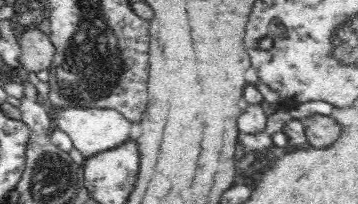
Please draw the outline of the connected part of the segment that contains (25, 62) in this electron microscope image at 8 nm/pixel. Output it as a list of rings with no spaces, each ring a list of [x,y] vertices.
[[[36,27],[33,31],[22,33],[19,44],[21,54],[19,55],[18,66],[34,73],[49,69],[55,54],[55,47],[53,47],[48,35]]]

